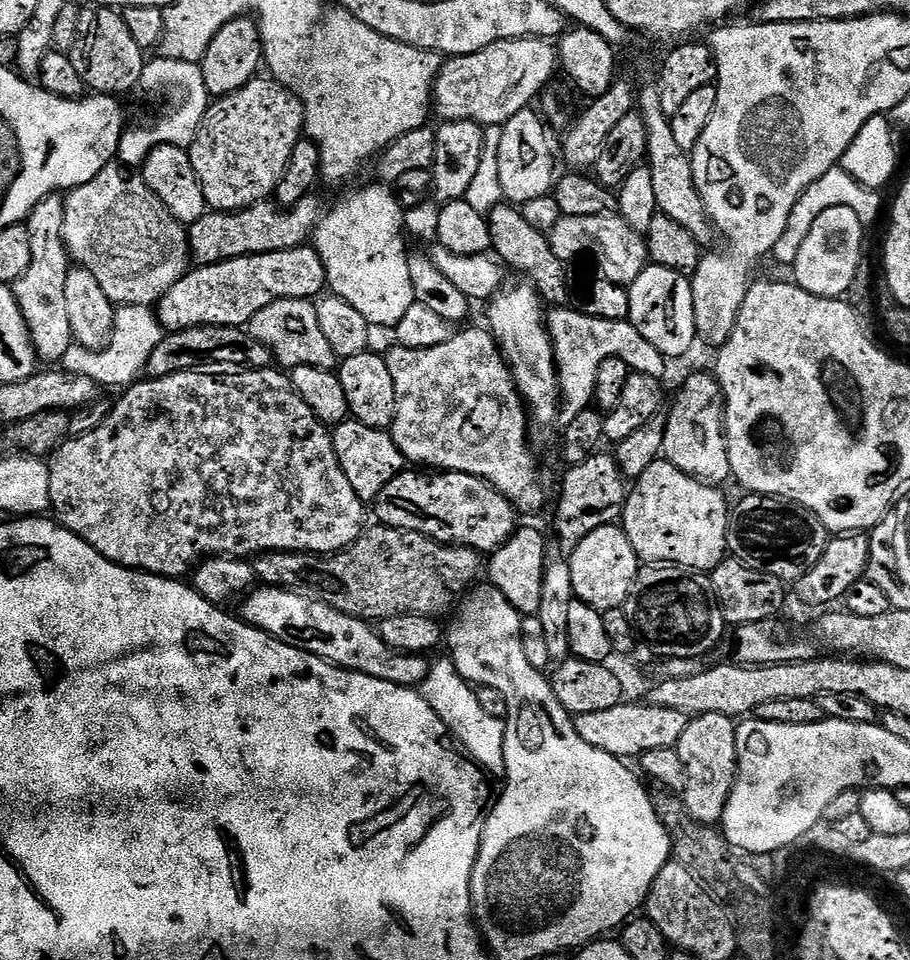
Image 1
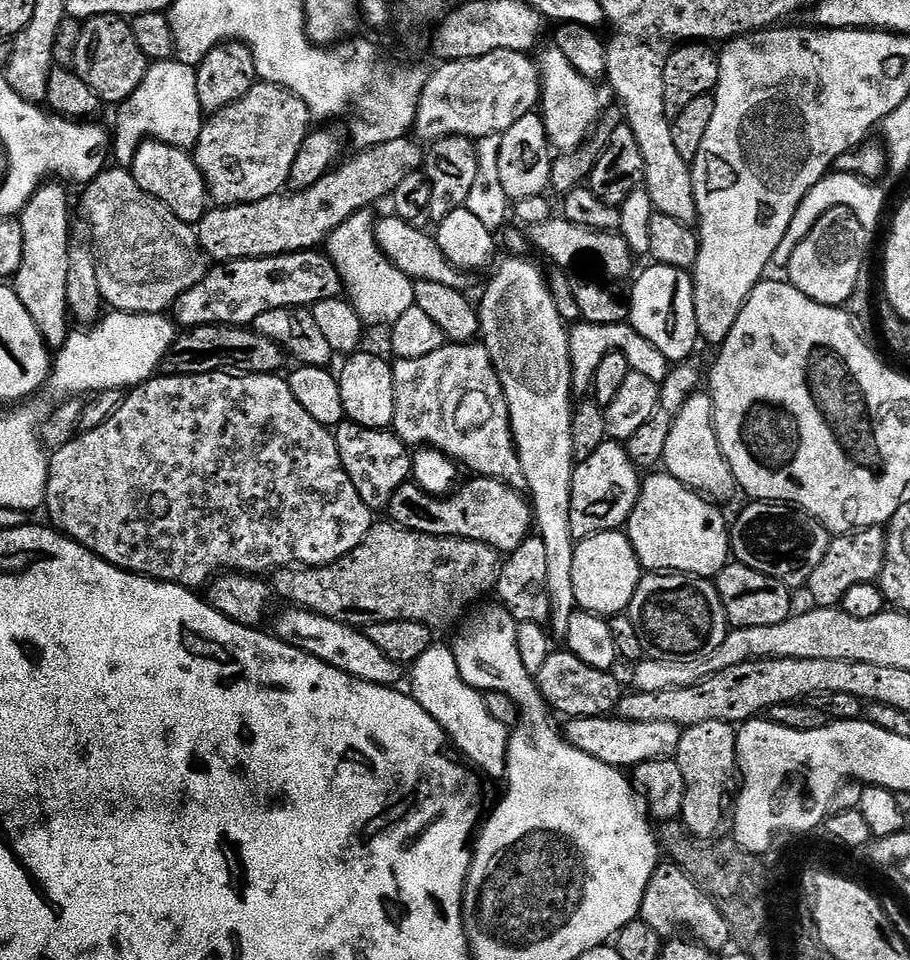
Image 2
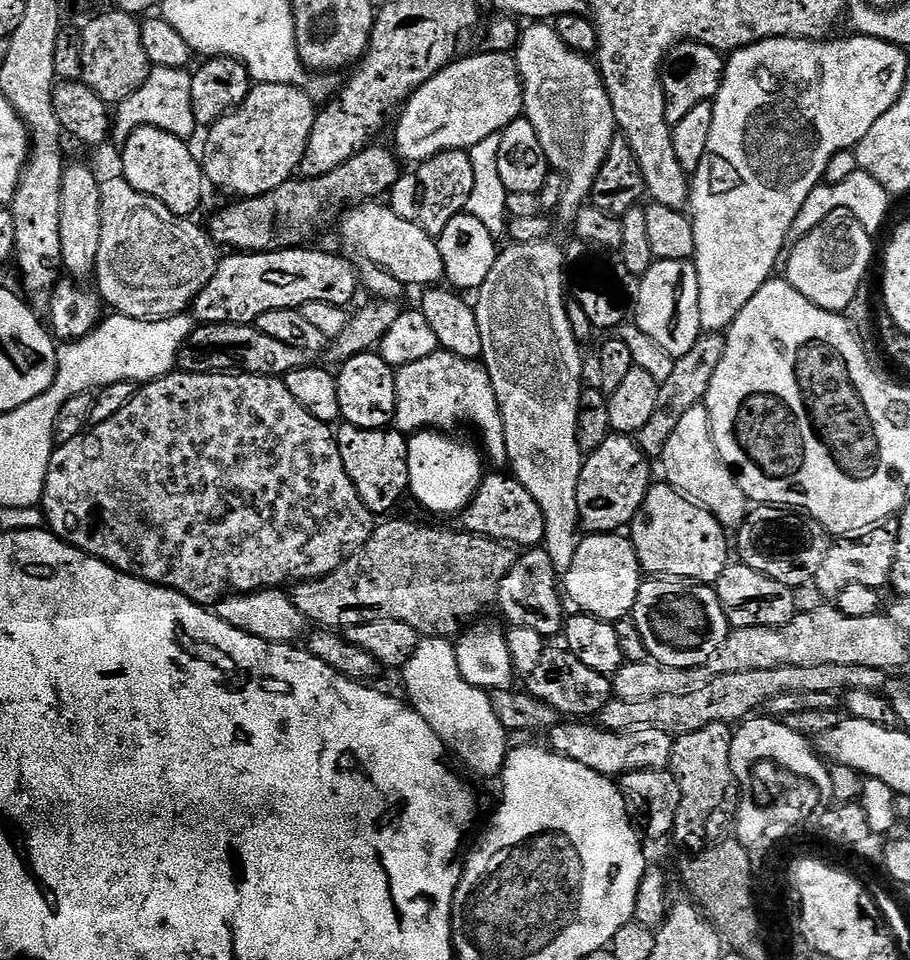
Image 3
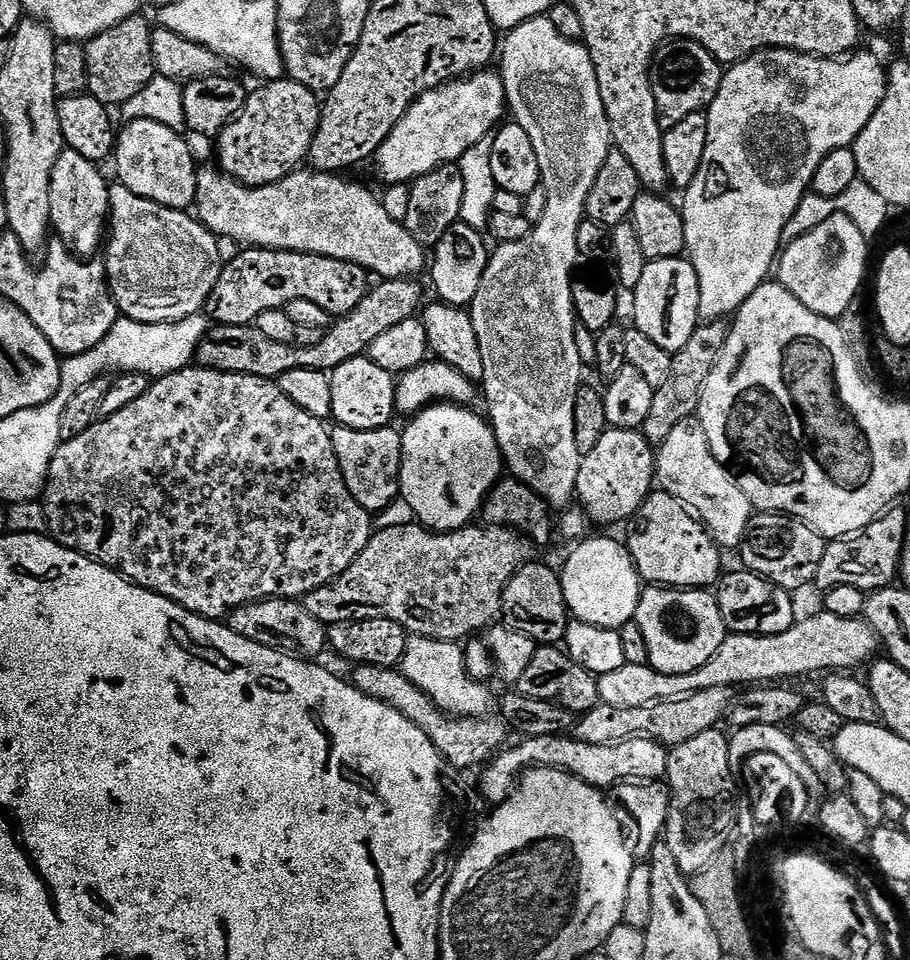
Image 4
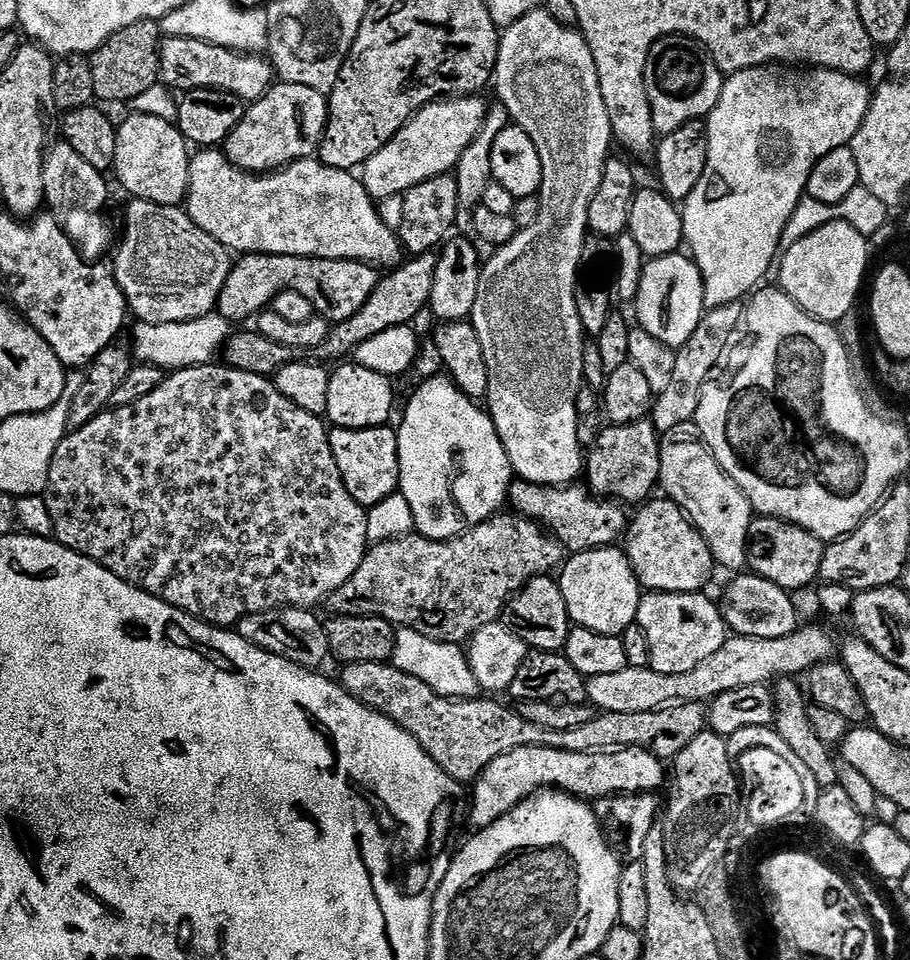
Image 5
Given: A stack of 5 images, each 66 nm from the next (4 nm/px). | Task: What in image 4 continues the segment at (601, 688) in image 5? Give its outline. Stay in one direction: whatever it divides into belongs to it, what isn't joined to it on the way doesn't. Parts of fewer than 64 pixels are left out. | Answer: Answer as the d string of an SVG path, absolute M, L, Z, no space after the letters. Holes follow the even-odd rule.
M823 610L817 612L817 616L808 616L805 620L804 617L797 619L796 624L790 626L790 630L786 630L782 634L755 636L754 634L737 632L725 635L722 646L718 646L714 658L710 658L710 662L706 662L706 666L698 666L698 670L694 670L690 674L671 676L654 670L649 663L624 664L618 670L613 670L612 673L599 677L600 699L610 706L646 706L656 703L657 700L677 700L679 696L689 696L691 692L710 690L714 686L722 686L723 688L737 686L736 684L756 686L761 682L784 682L787 681L784 680L787 676L806 676L810 672L828 674L833 670L852 670L855 664L860 664L863 660L868 659L871 661L877 655L877 653L875 654L876 648L878 652L881 647L880 638L875 630L868 625L867 620L842 618L838 614L830 614Z

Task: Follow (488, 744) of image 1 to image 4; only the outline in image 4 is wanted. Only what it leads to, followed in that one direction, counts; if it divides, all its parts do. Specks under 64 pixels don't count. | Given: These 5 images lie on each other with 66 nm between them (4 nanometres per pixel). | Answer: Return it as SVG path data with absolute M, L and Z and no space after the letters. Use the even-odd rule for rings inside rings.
M412 636L406 646L404 676L418 690L422 690L440 708L450 716L486 716L492 704L492 696L488 693L489 685L469 676L464 661L464 648L450 640L431 640L425 636Z

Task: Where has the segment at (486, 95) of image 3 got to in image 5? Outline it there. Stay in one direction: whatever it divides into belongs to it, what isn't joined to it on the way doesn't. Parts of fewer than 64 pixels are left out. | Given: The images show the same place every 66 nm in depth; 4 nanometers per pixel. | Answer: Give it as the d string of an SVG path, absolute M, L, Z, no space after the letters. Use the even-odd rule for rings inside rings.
M480 94L467 98L441 98L411 116L406 126L402 126L382 150L362 165L362 179L373 200L379 202L399 196L418 186L418 182L451 173L488 117L489 105L484 104L484 98Z

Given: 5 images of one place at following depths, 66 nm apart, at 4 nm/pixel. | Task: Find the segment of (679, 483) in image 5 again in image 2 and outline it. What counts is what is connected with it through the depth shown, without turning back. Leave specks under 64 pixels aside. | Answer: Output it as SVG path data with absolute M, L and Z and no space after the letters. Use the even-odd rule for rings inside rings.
M707 391L695 392L686 402L686 406L682 406L682 414L674 418L662 464L670 475L678 478L678 482L713 501L721 502L720 500L726 499L732 491L737 491L738 485L734 474L720 449L716 423L712 417L712 397Z

